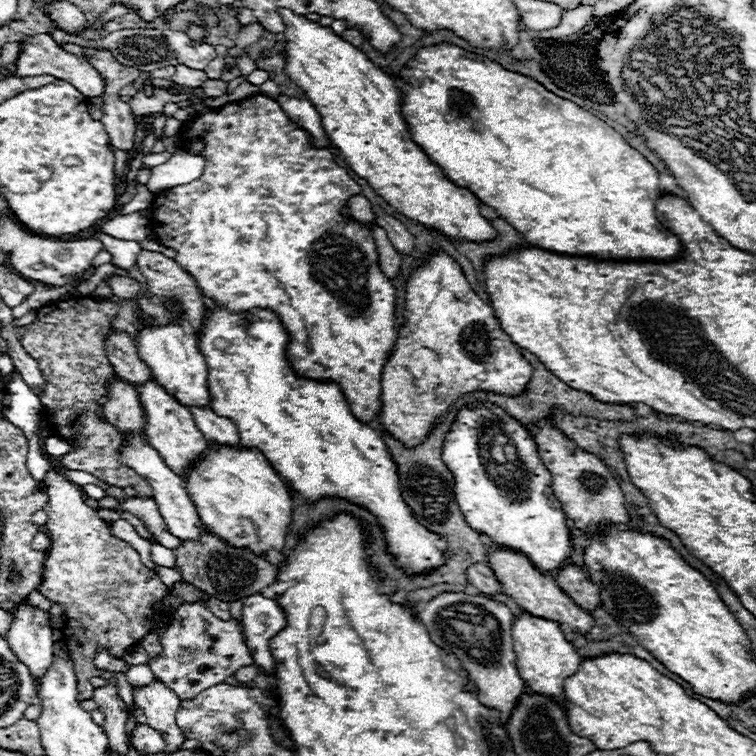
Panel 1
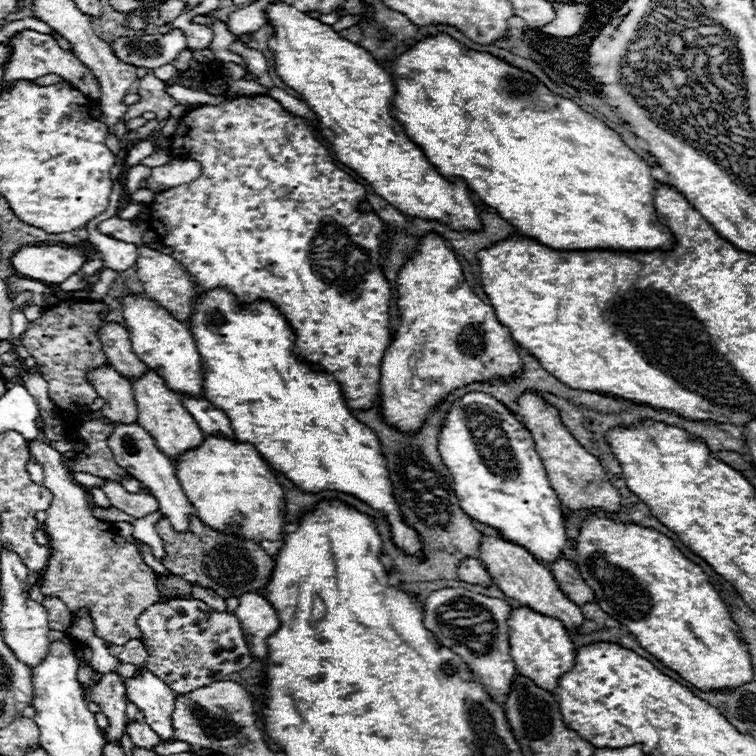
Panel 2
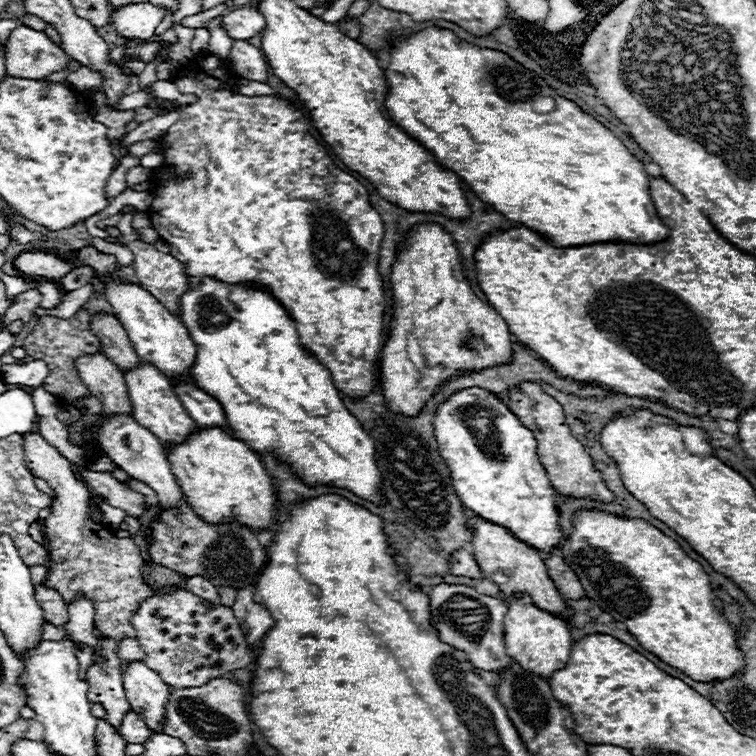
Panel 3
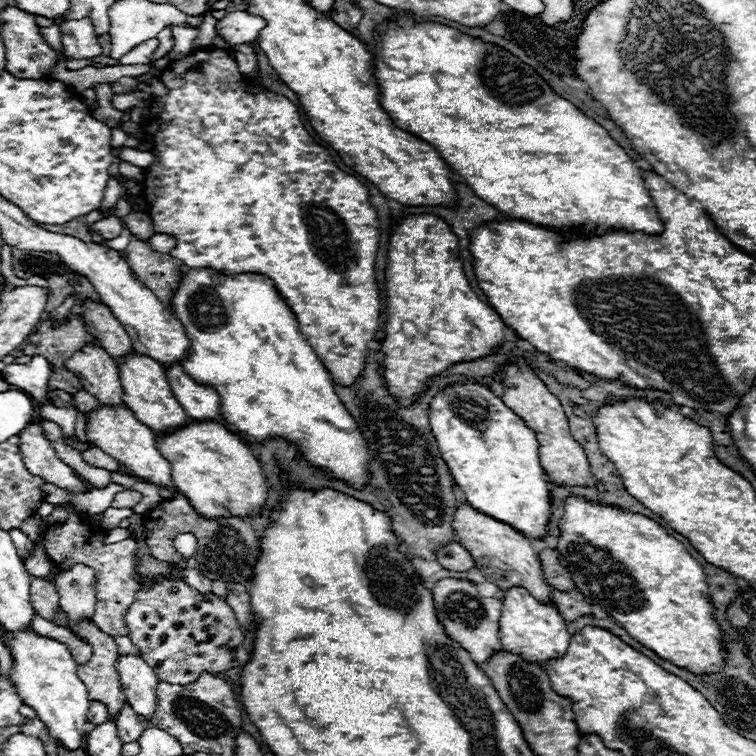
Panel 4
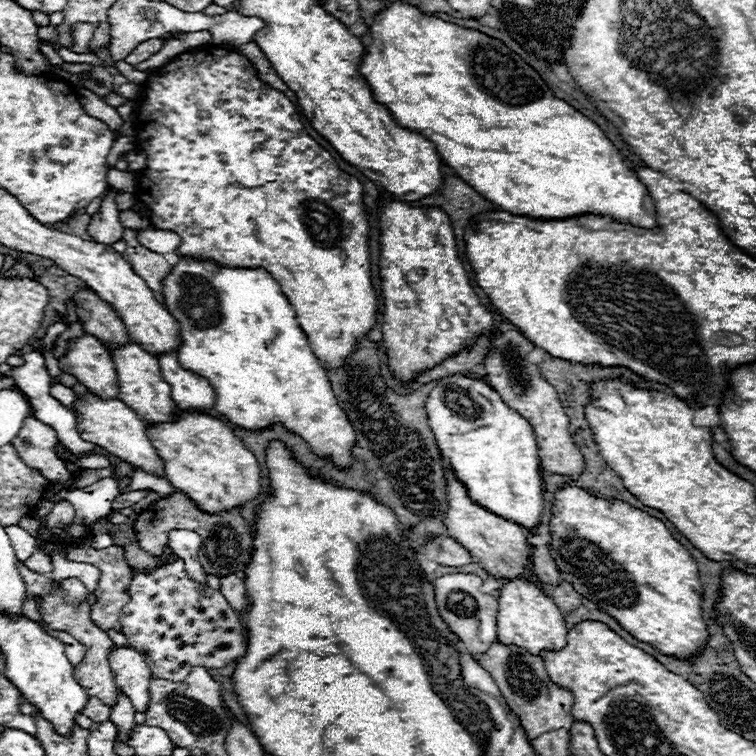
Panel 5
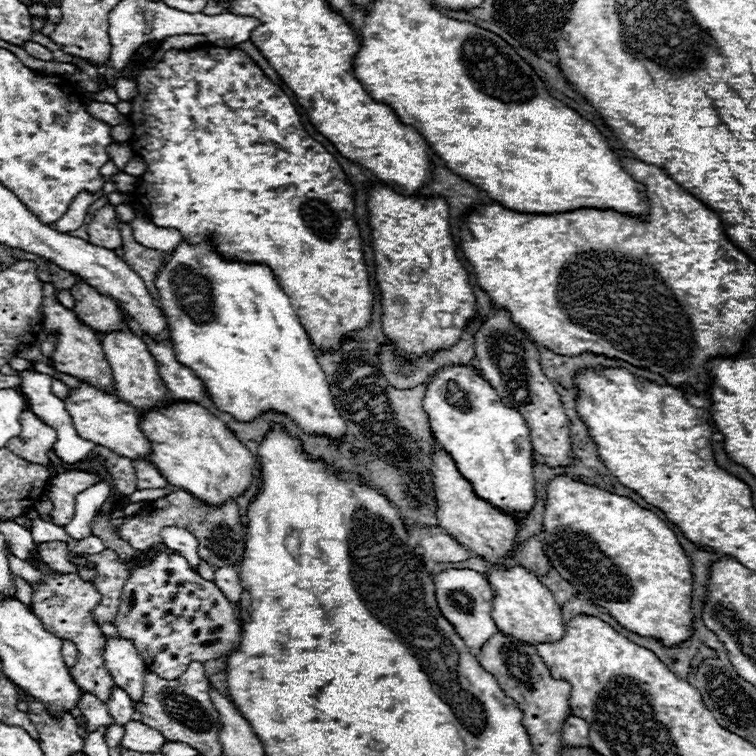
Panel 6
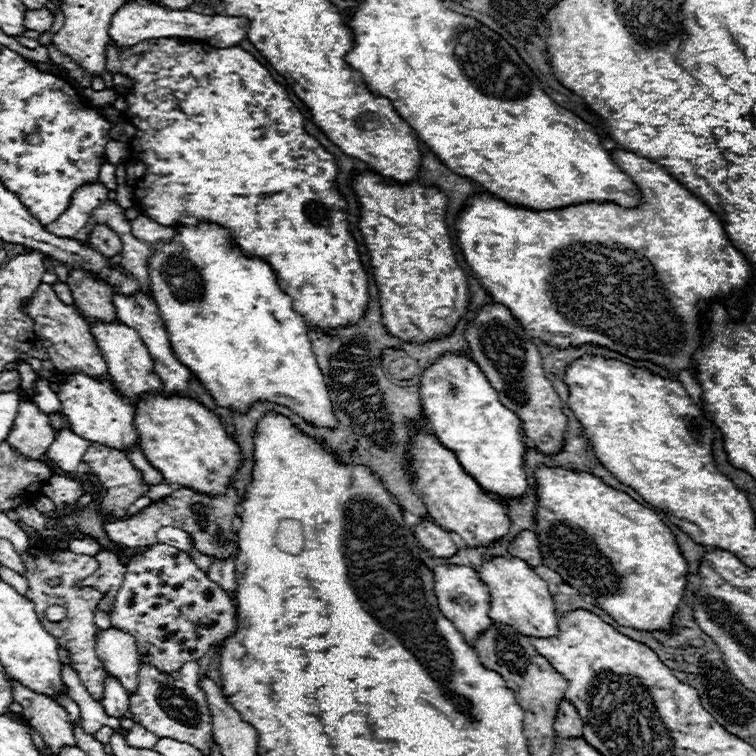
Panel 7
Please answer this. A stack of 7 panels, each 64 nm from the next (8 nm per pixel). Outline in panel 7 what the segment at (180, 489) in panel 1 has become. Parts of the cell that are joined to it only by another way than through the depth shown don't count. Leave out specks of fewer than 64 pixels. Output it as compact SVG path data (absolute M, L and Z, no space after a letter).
M66 374L66 382L60 382L60 392L58 398L62 402L62 412L66 414L70 426L74 432L90 442L98 444L110 444L112 448L118 450L128 450L128 448L140 448L140 438L134 428L134 416L136 408L120 398L116 390L112 388L110 382L98 382L86 374Z

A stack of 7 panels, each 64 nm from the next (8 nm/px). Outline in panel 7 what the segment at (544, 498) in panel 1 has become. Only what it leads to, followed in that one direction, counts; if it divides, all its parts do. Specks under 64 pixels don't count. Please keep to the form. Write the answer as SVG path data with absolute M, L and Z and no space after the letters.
M446 354L440 360L436 360L424 374L420 382L420 396L424 406L424 416L428 420L428 428L438 436L438 442L446 448L450 448L464 470L468 470L474 480L478 480L478 486L492 494L496 500L520 500L522 494L528 492L528 476L524 470L524 430L522 420L510 412L506 406L502 406L498 392L490 386L484 372L478 368L478 364L472 358L466 356L454 356Z

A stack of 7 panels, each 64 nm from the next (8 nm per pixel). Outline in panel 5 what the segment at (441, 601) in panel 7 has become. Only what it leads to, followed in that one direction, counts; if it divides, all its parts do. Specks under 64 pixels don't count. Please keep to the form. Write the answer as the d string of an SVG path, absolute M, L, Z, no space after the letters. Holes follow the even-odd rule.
M446 574L436 578L434 582L434 598L438 604L438 612L442 620L446 620L448 628L466 644L466 650L478 658L490 644L496 640L496 614L498 614L498 600L490 594L480 592L482 580L474 574ZM450 596L462 596L462 600L452 600Z

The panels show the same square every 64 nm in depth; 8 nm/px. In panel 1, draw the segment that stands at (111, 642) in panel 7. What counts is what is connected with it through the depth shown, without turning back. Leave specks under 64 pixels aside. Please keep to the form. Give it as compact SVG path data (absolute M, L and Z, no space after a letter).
M154 682L142 690L134 690L134 702L146 716L146 724L156 728L168 742L168 752L180 752L186 734L176 724L180 698L162 682Z

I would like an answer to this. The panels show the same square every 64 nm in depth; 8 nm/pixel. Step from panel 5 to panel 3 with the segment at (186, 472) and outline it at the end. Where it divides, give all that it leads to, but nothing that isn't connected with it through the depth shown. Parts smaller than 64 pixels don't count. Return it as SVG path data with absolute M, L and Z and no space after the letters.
M206 428L194 432L188 442L174 446L168 452L168 460L174 476L178 476L186 502L198 516L210 520L210 524L238 520L238 524L246 524L254 532L276 526L272 518L276 488L262 460L246 442L232 438L220 428Z

